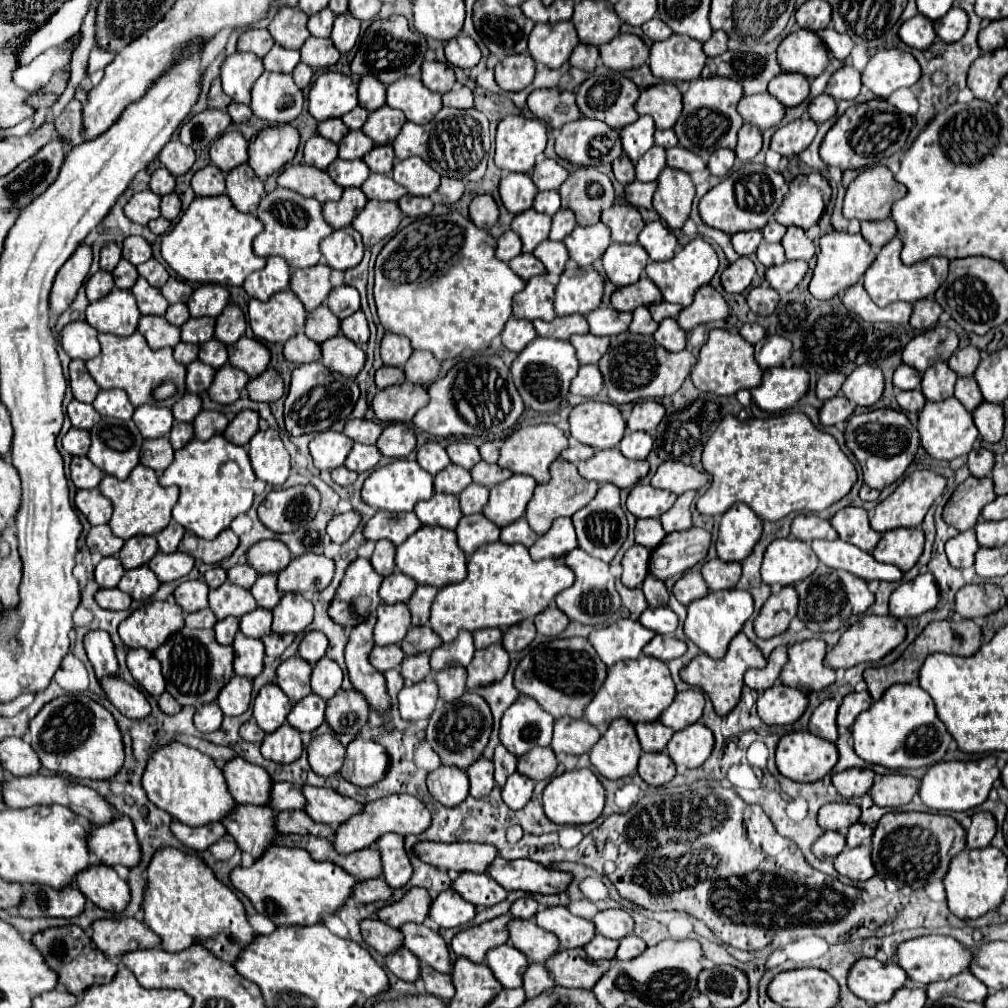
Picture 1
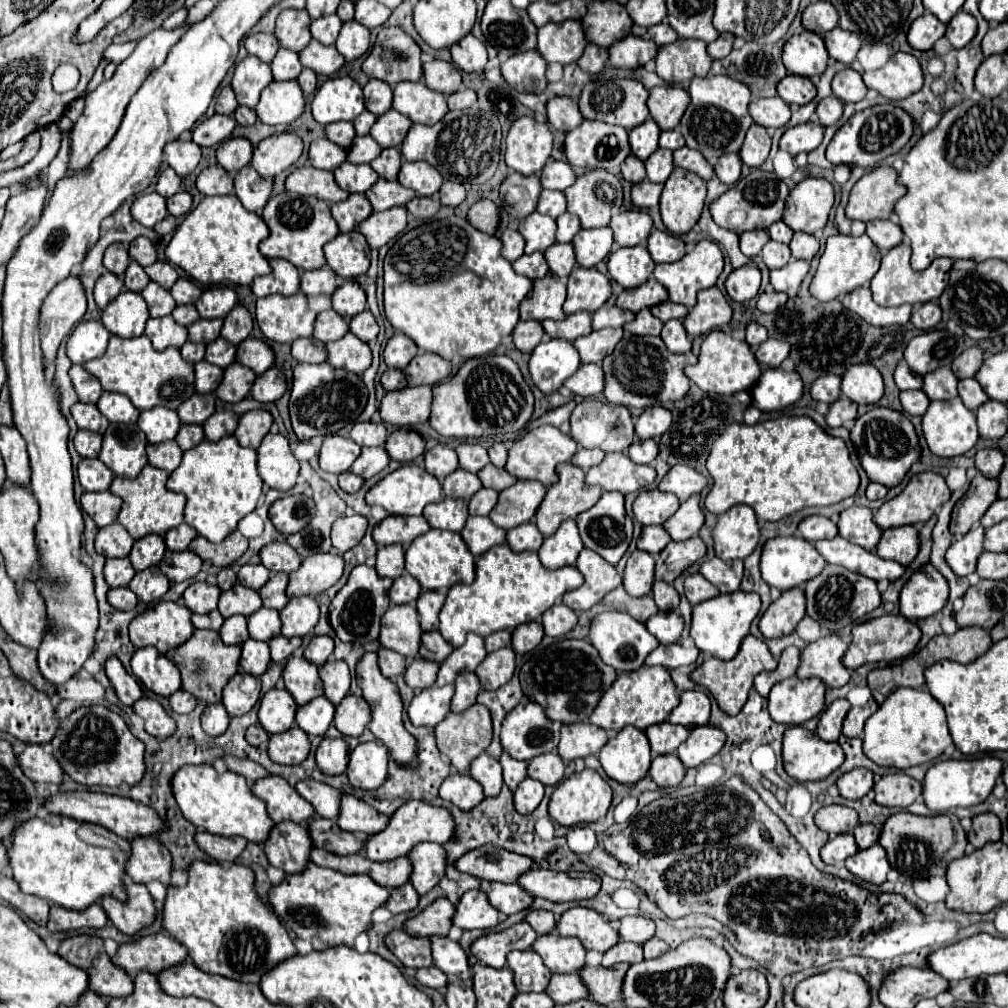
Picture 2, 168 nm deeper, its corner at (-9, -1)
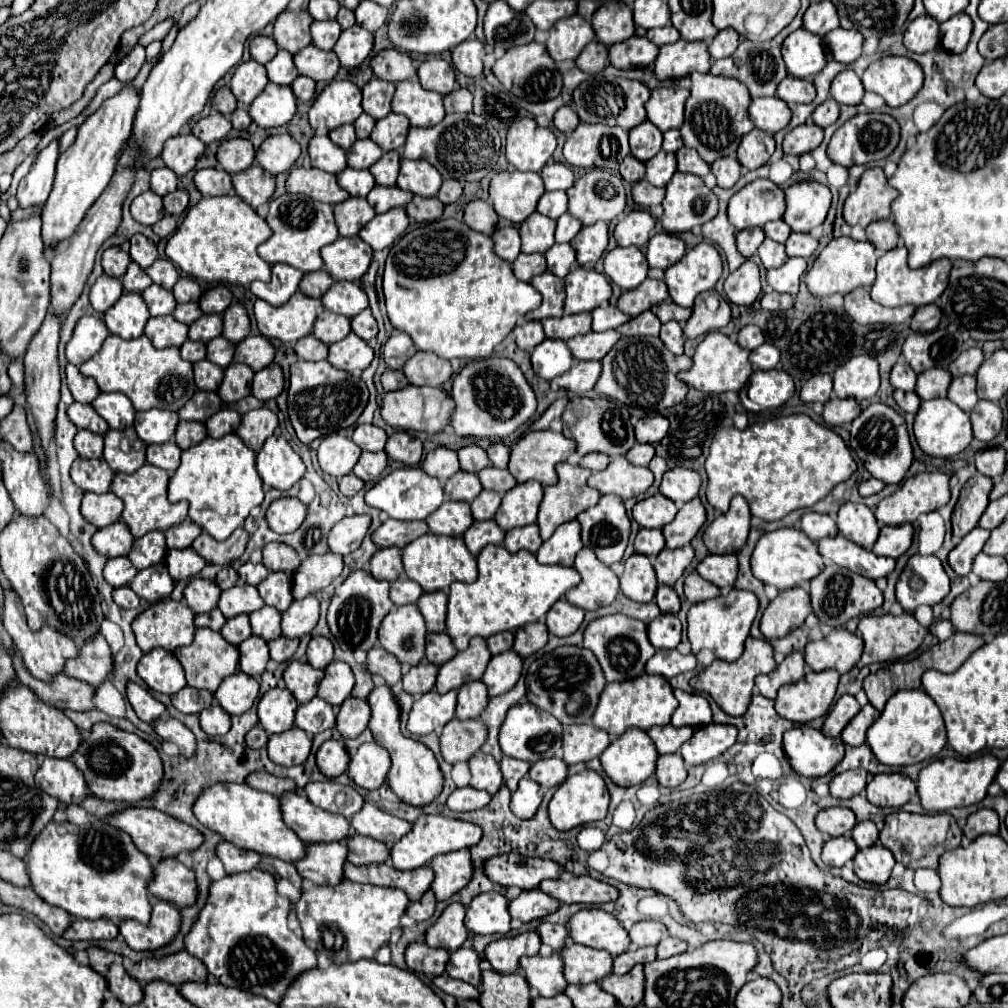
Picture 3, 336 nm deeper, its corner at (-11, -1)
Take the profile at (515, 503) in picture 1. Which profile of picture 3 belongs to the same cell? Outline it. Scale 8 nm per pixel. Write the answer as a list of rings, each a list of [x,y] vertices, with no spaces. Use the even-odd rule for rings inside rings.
[[[536,481],[518,483],[502,497],[502,505],[496,511],[494,521],[504,529],[510,531],[514,527],[522,527],[528,523],[536,523],[538,505],[542,501],[542,485]]]

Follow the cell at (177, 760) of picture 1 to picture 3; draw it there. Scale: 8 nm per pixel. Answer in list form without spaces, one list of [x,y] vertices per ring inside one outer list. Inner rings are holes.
[[[216,783],[202,789],[192,811],[204,827],[216,831],[240,849],[252,849],[260,855],[272,855],[288,863],[304,857],[304,843],[284,825],[278,799],[264,791],[252,789],[246,783]]]

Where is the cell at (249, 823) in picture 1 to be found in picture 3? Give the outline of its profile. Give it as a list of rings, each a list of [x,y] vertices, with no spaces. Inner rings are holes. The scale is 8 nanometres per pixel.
[[[330,841],[328,845],[304,845],[306,855],[296,861],[296,871],[302,879],[314,885],[336,885],[342,879],[342,865],[346,861],[346,845]]]

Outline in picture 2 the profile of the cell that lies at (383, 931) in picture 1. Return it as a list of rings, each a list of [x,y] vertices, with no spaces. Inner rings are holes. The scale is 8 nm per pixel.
[[[396,929],[394,933],[390,933],[390,937],[386,937],[386,945],[406,967],[420,969],[432,965],[430,939],[410,937],[406,931]]]

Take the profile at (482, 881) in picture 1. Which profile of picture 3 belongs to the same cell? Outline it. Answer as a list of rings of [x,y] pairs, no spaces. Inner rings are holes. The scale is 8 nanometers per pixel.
[[[536,887],[530,891],[522,891],[516,899],[512,899],[508,905],[508,911],[512,917],[520,919],[522,923],[528,923],[532,919],[542,919],[544,915],[556,911],[558,907],[560,907],[560,903],[556,899],[552,899],[550,895],[542,893]]]

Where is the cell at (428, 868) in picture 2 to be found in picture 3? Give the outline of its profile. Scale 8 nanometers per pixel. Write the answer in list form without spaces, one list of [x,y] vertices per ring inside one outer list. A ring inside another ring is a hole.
[[[458,849],[456,853],[442,853],[430,861],[430,867],[436,873],[430,889],[436,899],[450,899],[472,879],[472,863],[468,849]]]

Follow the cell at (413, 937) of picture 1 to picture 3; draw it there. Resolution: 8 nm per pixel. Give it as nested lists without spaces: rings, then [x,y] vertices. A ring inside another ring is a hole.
[[[460,947],[456,951],[450,953],[448,965],[446,965],[446,973],[454,979],[462,979],[466,983],[472,983],[474,987],[480,985],[480,957],[474,949],[466,949]]]

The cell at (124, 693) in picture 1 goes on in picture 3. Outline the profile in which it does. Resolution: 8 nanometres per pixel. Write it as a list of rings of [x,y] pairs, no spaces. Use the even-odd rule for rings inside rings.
[[[160,717],[152,723],[154,731],[158,737],[162,737],[164,741],[172,741],[180,747],[182,755],[192,755],[196,749],[196,741],[194,735],[190,733],[190,729],[186,729],[178,719],[174,717]]]

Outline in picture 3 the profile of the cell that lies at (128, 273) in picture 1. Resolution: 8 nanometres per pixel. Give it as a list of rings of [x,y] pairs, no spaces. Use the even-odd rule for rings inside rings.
[[[130,263],[130,265],[128,265],[126,275],[122,277],[122,285],[124,285],[124,289],[126,289],[126,291],[142,293],[148,285],[152,285],[152,279],[144,273],[144,269],[140,269],[140,265]]]

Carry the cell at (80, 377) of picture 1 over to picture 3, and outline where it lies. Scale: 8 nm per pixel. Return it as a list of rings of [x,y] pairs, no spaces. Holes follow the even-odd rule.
[[[66,365],[66,379],[68,379],[68,389],[72,391],[74,399],[80,403],[92,403],[100,393],[96,381],[84,377],[76,365]]]

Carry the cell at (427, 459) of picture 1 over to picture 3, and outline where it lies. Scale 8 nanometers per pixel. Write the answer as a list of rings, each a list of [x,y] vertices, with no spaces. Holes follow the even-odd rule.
[[[436,447],[432,451],[426,453],[422,469],[430,475],[440,479],[440,483],[444,483],[446,479],[450,479],[454,473],[460,471],[460,463],[458,463],[458,455],[452,449],[446,447]]]

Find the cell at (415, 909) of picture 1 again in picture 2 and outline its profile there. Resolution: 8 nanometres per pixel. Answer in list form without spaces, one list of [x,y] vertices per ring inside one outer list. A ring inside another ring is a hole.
[[[436,899],[426,911],[406,923],[406,933],[412,937],[446,937],[452,927],[456,907],[448,899]]]

